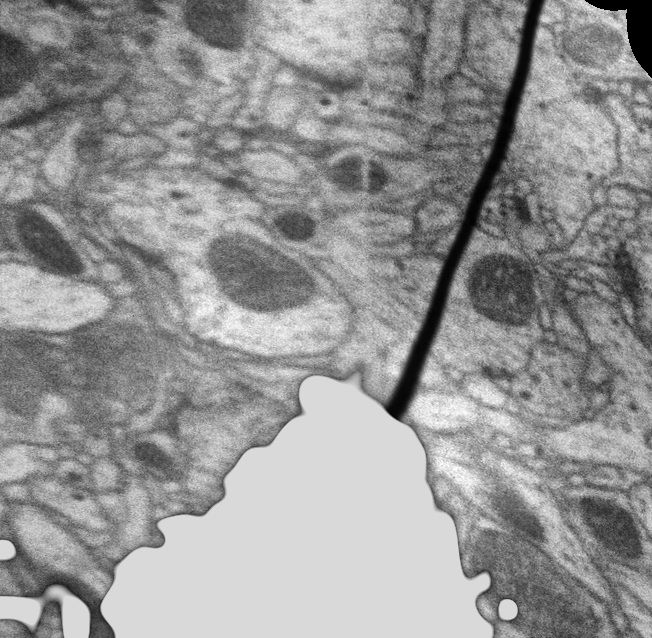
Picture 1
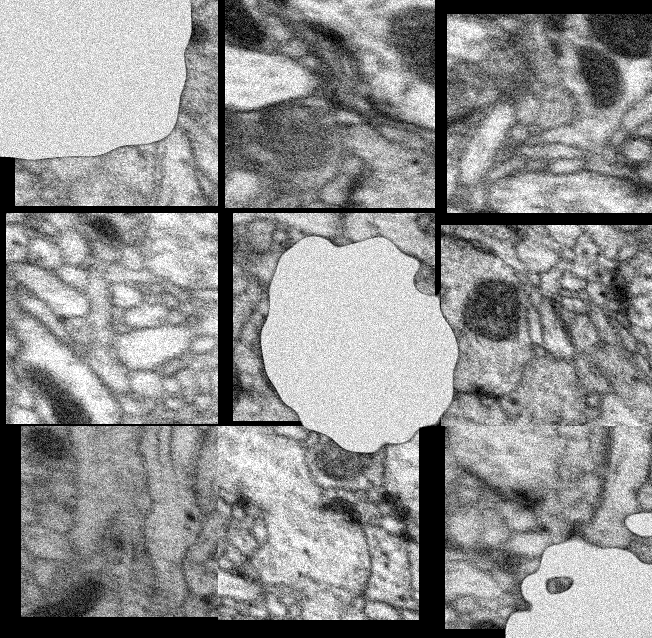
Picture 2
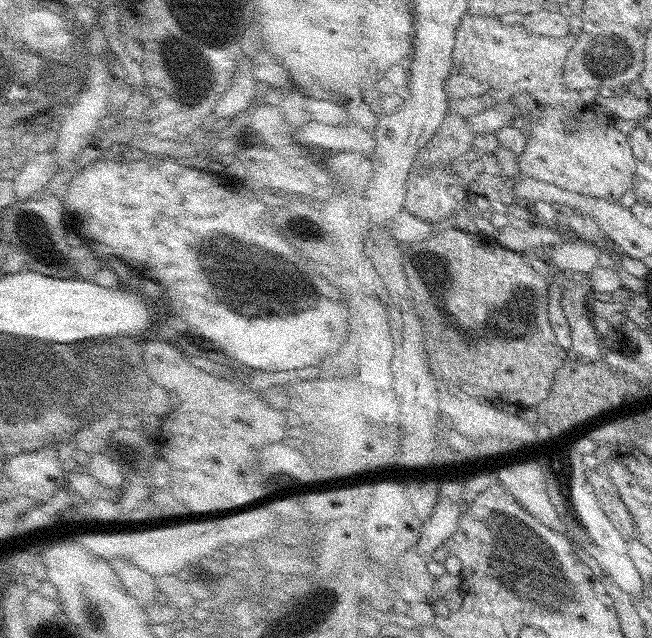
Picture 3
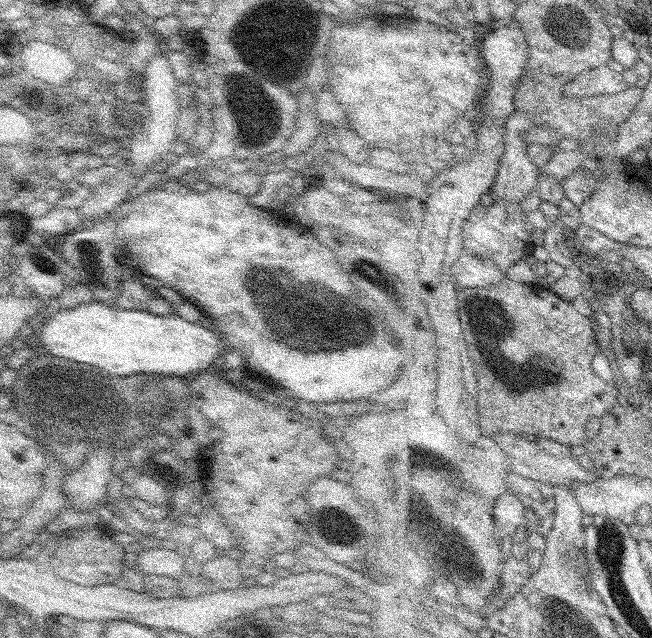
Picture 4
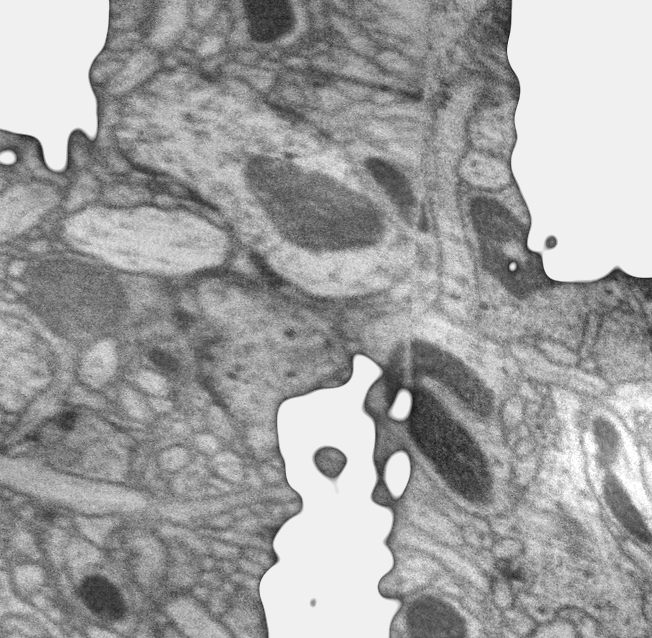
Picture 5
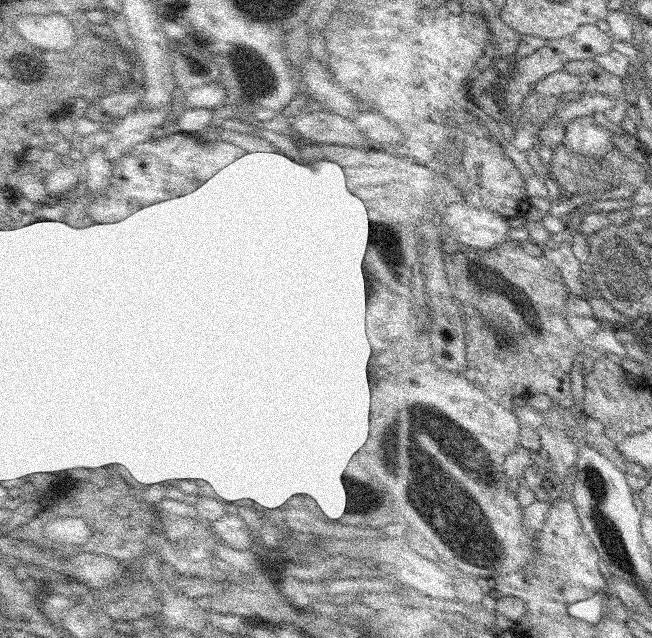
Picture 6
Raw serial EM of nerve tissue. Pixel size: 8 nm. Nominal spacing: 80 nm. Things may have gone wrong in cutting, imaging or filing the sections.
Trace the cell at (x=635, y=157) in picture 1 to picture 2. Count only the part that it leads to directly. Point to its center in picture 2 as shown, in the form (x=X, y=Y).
(x=391, y=581)

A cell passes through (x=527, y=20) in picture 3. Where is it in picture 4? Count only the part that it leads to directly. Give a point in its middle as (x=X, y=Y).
(x=599, y=81)

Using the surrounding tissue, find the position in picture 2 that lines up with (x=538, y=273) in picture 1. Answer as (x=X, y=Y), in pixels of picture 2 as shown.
(x=533, y=292)

